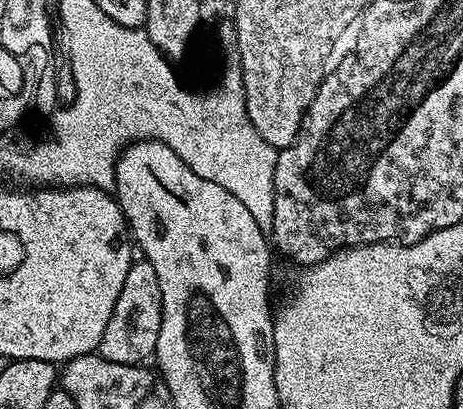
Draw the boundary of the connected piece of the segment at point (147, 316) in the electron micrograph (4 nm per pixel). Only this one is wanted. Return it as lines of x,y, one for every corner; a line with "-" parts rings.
135,261
127,269
127,277
123,281
123,289
119,289
119,301
115,301
111,321
107,321
107,329
103,329
99,354
107,361
144,364
145,358
148,355
150,358
156,352
160,328
159,277
155,274
155,269
151,269
149,263

